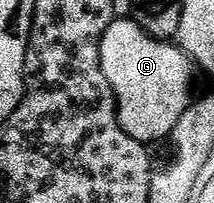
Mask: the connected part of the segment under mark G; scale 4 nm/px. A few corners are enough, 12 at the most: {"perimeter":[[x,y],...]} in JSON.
{"perimeter":[[114,19],[101,66],[117,118],[166,140],[191,104],[195,65],[168,40]]}

